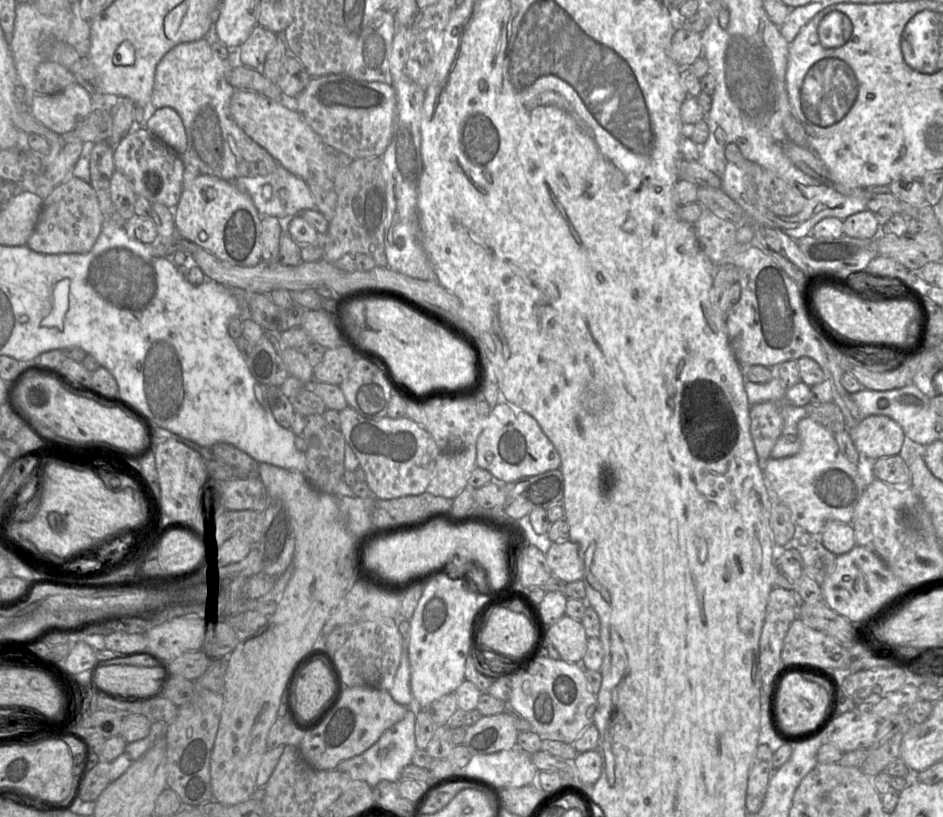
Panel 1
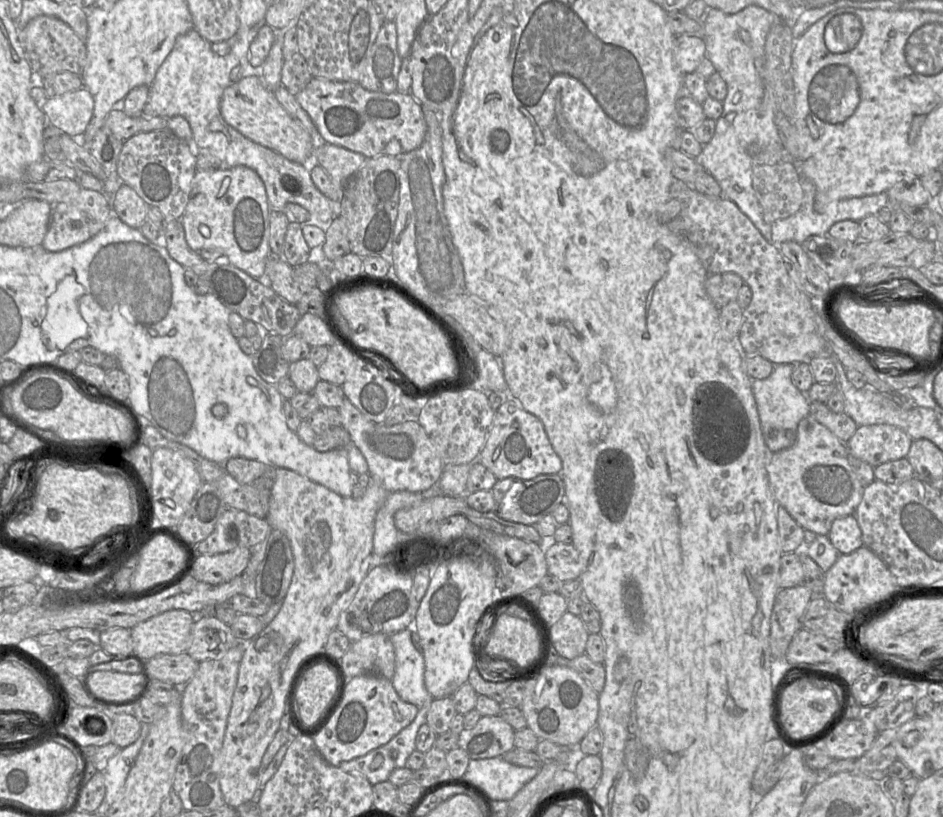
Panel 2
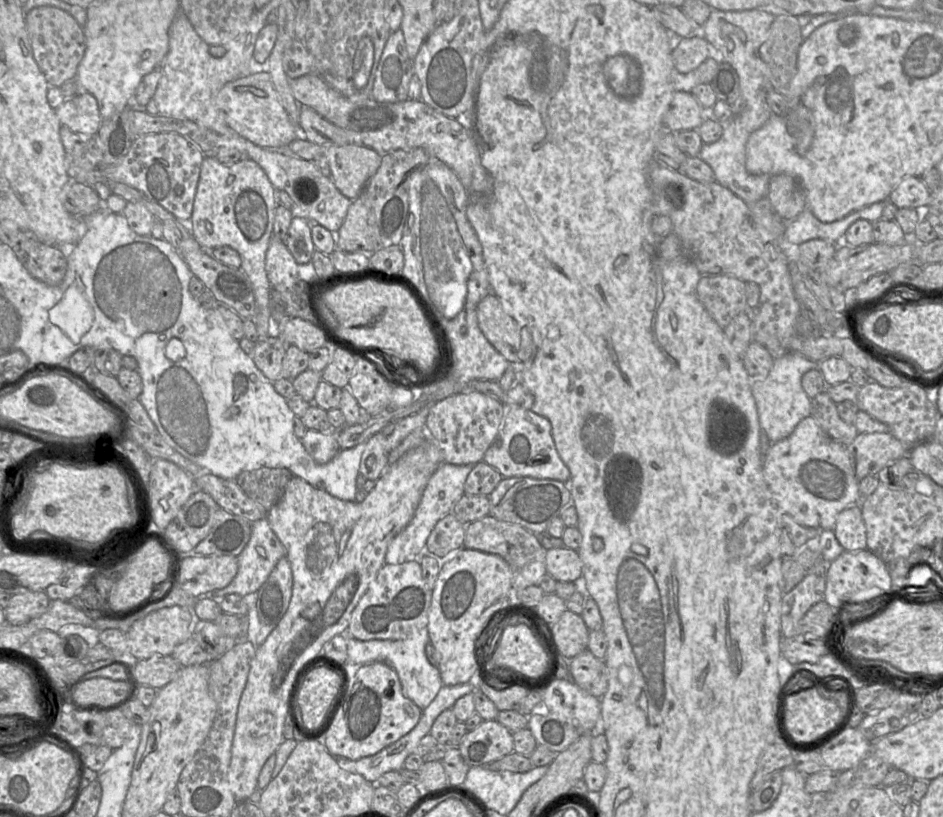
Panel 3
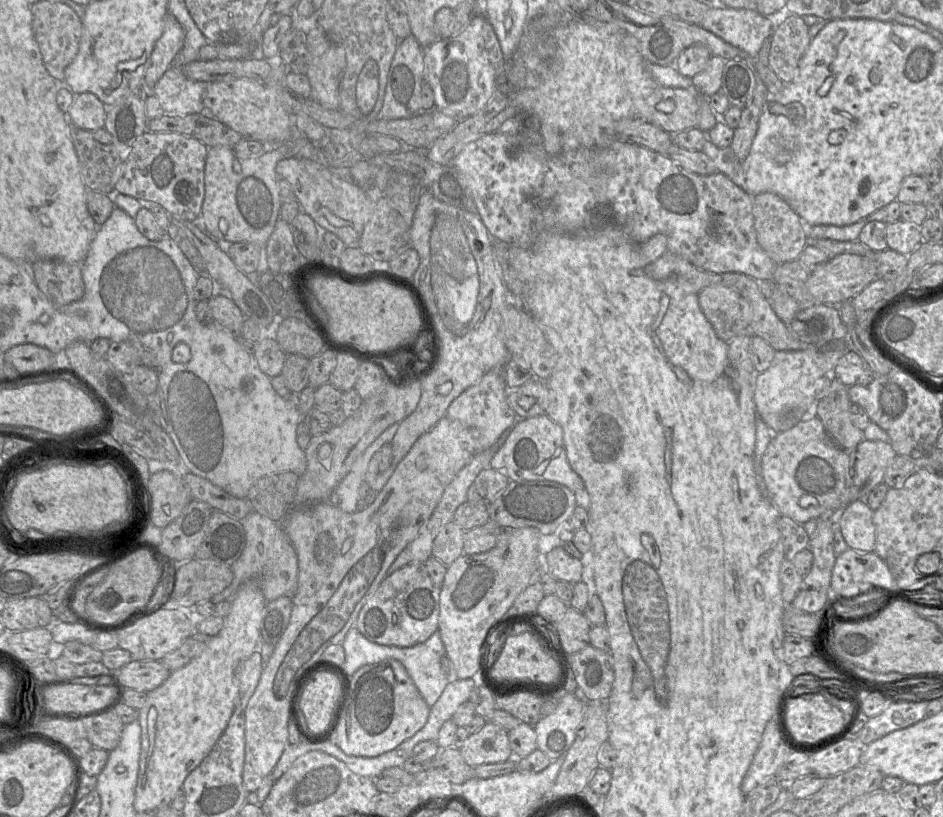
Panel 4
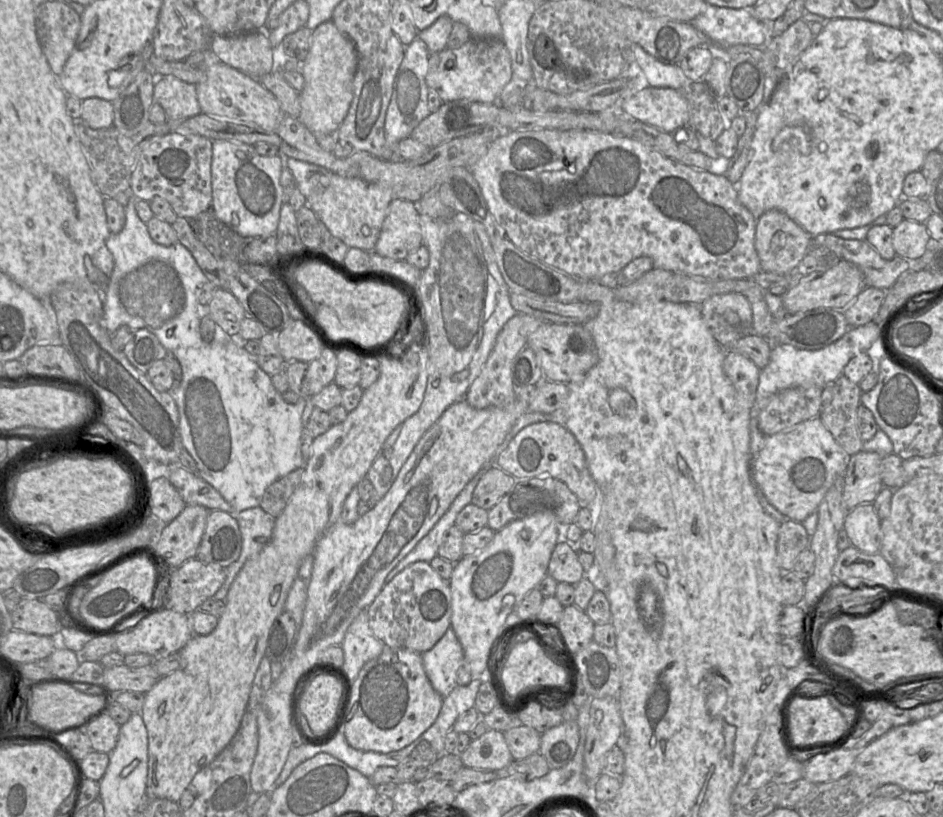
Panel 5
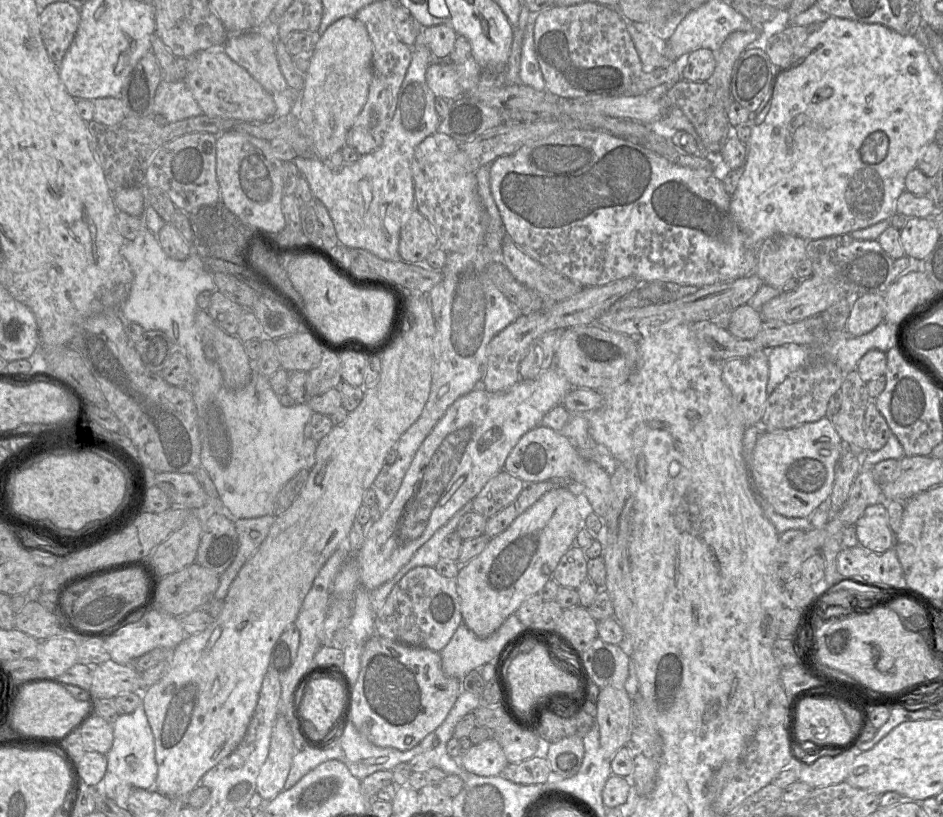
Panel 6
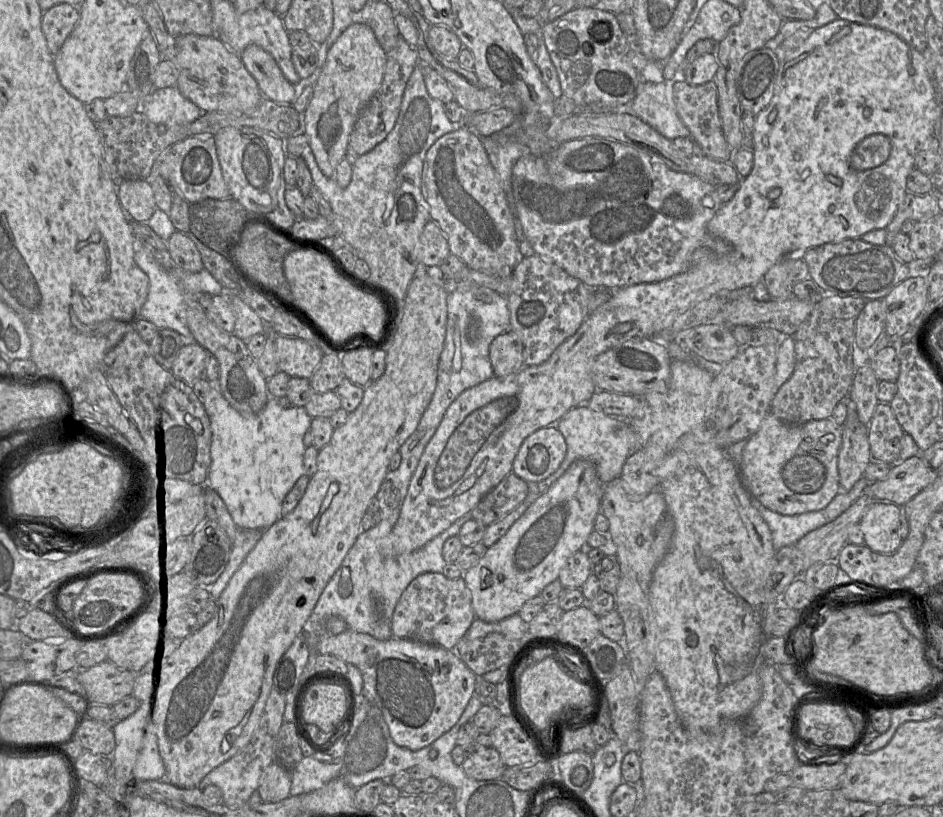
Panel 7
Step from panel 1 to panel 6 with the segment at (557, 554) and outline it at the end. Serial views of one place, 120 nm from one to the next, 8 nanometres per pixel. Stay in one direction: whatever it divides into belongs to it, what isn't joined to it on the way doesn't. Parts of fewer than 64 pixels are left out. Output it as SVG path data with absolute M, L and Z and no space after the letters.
M574 545L560 559L552 580L561 587L577 589L588 578L587 561L583 549Z

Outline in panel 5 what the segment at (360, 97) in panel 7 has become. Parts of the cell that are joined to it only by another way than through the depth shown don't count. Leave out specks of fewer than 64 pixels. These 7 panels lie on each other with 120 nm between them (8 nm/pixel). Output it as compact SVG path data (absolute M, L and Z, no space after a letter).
M329 20L318 25L311 34L310 49L301 67L304 87L299 93L301 122L312 133L336 134L353 99L353 79L358 57L353 41Z

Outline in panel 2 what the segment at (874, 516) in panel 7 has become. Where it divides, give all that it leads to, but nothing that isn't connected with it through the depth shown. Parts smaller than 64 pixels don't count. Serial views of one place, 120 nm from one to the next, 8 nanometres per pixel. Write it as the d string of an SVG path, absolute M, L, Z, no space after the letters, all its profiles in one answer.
M855 514L835 519L827 536L840 555L850 554L863 546Z

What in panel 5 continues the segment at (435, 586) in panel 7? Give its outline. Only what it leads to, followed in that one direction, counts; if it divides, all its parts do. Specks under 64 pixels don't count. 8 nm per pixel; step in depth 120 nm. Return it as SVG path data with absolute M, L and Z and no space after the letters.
M415 562L385 584L367 608L369 626L384 645L422 654L430 650L451 626L449 581L442 579L428 562Z

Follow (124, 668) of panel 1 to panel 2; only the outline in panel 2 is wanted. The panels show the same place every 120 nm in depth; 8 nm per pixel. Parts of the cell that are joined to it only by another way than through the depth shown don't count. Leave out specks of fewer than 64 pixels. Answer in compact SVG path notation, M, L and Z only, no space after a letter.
M95 671L86 677L91 697L107 702L124 701L137 694L143 683L143 676L118 671Z

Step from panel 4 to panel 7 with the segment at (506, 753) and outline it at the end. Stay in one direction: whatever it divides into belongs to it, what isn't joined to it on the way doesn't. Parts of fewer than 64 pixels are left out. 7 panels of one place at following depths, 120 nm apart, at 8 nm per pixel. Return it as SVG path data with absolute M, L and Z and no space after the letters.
M487 747L476 749L472 755L464 759L461 768L472 779L491 780L501 778L506 766L498 751L494 747Z

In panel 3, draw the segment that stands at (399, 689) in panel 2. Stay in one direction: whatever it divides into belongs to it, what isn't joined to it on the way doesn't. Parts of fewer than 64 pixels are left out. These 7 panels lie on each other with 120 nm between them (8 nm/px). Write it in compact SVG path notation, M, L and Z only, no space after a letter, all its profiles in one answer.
M423 628L407 639L400 640L368 640L361 641L347 635L347 664L349 667L359 667L372 662L384 662L389 664L398 674L404 695L412 700L421 710L424 710L437 696L443 686L439 669L433 666L425 653L426 644L429 642L427 628Z

